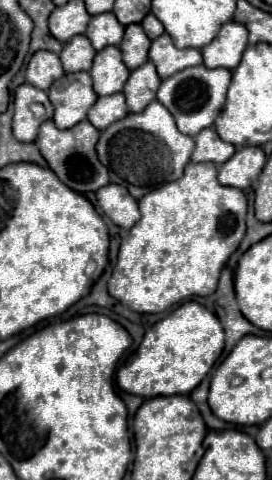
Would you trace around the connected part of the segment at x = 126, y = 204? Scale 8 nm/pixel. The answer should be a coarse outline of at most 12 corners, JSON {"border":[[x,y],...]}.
{"border":[[109,183],[97,191],[103,213],[121,229],[141,217],[125,187]]}

